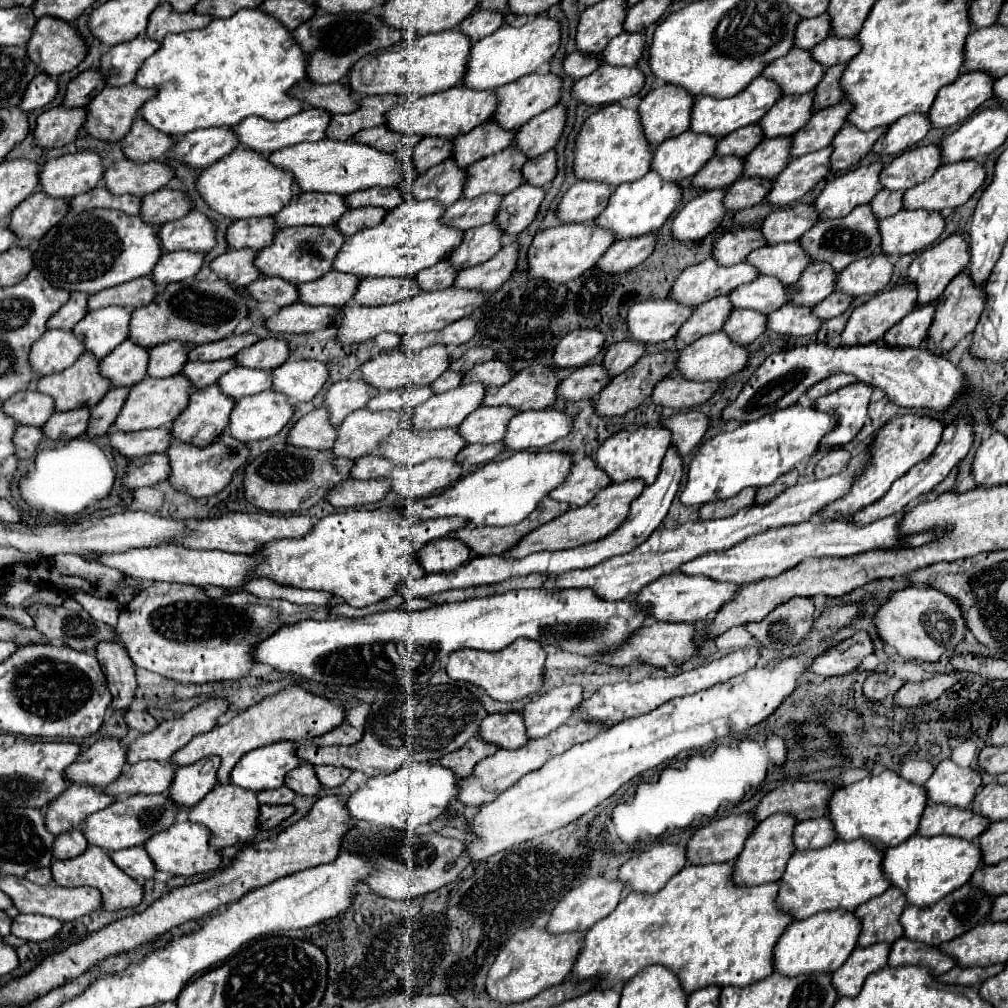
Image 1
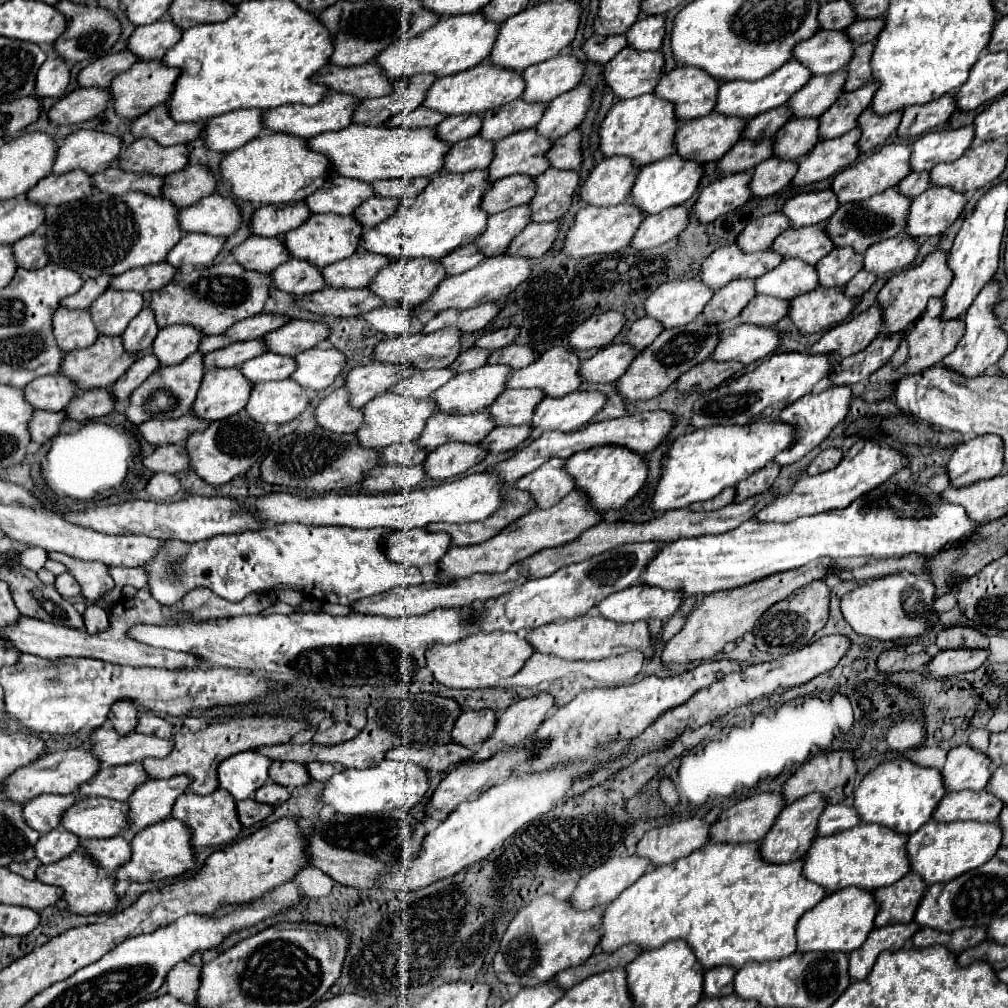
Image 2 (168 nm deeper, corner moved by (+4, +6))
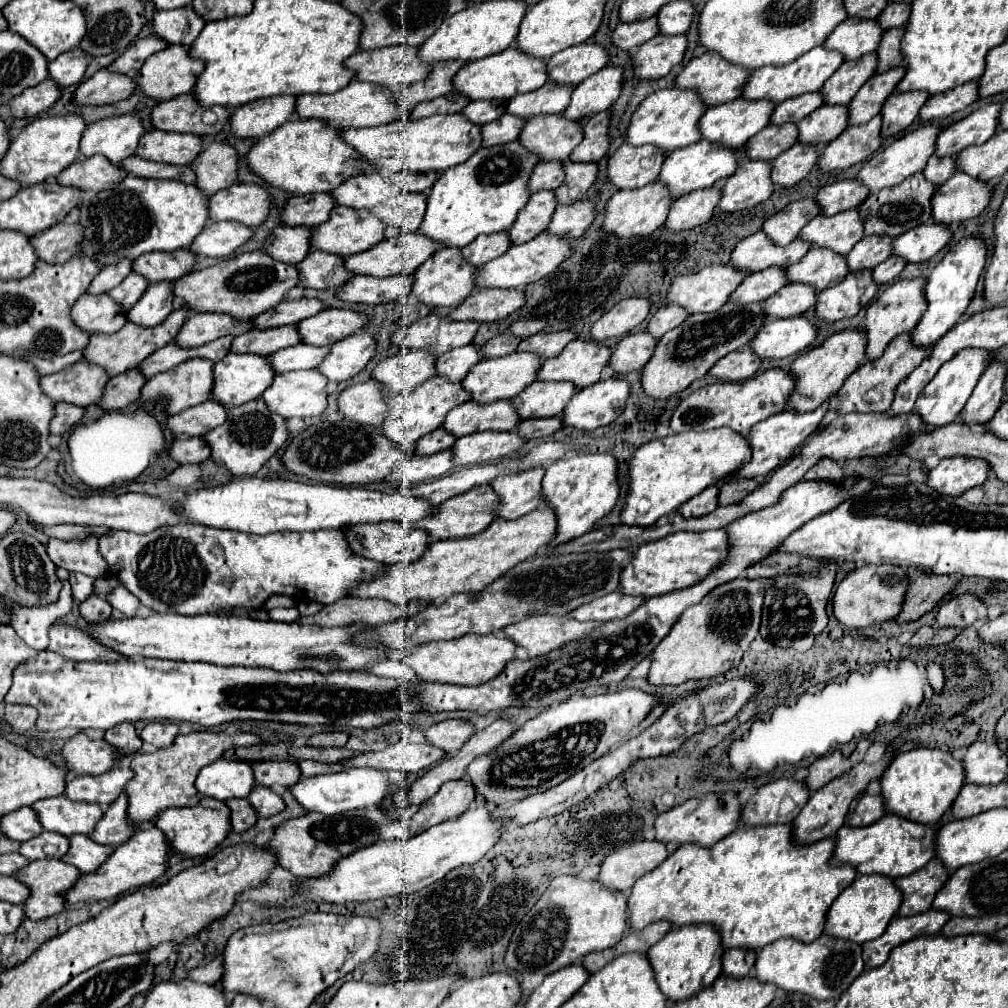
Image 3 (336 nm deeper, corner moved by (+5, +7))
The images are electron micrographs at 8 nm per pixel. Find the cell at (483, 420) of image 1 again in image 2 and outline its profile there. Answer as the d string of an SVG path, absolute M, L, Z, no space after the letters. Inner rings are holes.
M506 390L490 408L484 408L490 412L490 420L494 420L494 426L516 426L526 424L532 418L534 406L544 398L542 390Z

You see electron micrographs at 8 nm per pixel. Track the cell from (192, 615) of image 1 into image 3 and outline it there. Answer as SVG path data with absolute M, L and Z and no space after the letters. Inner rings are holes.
M51 625L49 629L49 651L63 655L73 661L95 661L95 659L119 659L117 653L93 641L87 631L77 625Z

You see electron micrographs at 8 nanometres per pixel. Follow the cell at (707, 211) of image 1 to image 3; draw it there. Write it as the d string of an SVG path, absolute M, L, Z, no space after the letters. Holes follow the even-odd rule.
M743 161L735 175L725 181L719 207L723 211L739 211L767 201L773 193L771 169L771 161Z

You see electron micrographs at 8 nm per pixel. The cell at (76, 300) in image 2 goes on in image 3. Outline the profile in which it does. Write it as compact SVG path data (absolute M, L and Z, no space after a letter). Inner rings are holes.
M123 259L121 263L115 263L113 267L103 267L101 273L93 279L93 283L87 289L87 293L97 295L97 293L111 291L113 287L117 287L131 273L131 265L133 265L131 259Z

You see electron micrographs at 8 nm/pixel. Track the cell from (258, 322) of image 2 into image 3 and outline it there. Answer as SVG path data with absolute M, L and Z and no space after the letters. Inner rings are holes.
M301 297L301 299L285 301L285 303L279 303L277 307L273 307L273 311L257 315L255 327L271 329L271 327L281 327L281 325L293 325L311 315L317 315L323 309L325 309L323 301L315 299L315 297Z

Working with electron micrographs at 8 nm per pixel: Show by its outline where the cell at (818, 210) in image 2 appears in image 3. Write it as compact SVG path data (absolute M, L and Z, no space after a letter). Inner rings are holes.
M845 179L823 187L815 197L821 203L821 215L835 215L859 207L867 199L867 195L869 189L865 189L863 183L859 183L857 179Z

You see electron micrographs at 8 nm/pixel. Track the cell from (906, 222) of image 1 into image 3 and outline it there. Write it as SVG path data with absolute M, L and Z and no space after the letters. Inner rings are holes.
M957 171L933 197L933 219L945 225L973 219L989 205L991 195L993 185Z

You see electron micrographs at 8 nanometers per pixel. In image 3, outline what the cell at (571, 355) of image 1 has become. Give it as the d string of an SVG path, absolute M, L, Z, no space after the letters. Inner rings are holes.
M639 297L623 299L593 325L591 339L603 341L603 339L621 337L633 331L645 321L645 317L649 315L649 309L651 309L651 301L647 299L639 299Z

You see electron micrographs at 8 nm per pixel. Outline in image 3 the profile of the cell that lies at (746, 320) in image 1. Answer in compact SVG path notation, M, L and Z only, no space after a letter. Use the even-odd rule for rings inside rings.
M789 283L779 289L767 301L763 301L763 309L769 317L799 317L815 307L815 287L805 287L803 283Z

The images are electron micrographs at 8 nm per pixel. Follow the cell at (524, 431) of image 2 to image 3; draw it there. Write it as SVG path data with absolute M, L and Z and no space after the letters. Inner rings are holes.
M545 417L545 419L525 419L517 425L517 431L525 437L525 439L539 439L539 437L549 437L555 431L559 431L563 427L561 417Z

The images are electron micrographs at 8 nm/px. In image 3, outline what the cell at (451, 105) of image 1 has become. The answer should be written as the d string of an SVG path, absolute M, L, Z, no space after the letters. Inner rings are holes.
M509 47L497 55L485 57L481 61L473 61L467 63L453 79L455 91L461 95L467 95L473 101L481 101L481 99L511 99L513 95L519 93L529 93L535 91L539 87L543 87L549 79L547 73L547 63L545 59L537 59L533 55L525 55L523 51L517 51L515 47Z

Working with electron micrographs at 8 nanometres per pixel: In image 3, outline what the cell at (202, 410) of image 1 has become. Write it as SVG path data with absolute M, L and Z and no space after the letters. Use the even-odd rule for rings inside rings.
M229 353L221 361L215 363L215 387L213 387L213 397L227 407L243 405L247 401L253 401L261 397L261 393L273 383L275 371L269 367L269 359L253 353Z

